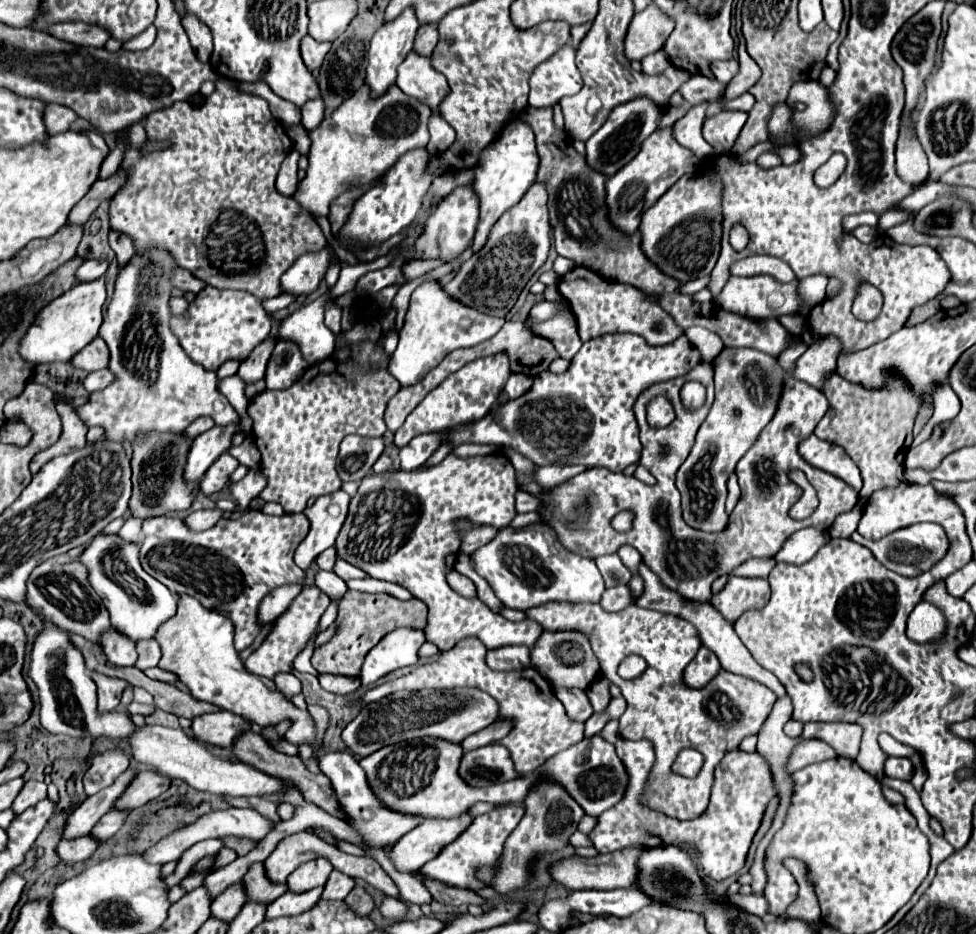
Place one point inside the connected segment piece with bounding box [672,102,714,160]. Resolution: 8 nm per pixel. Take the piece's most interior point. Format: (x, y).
(688, 130)

